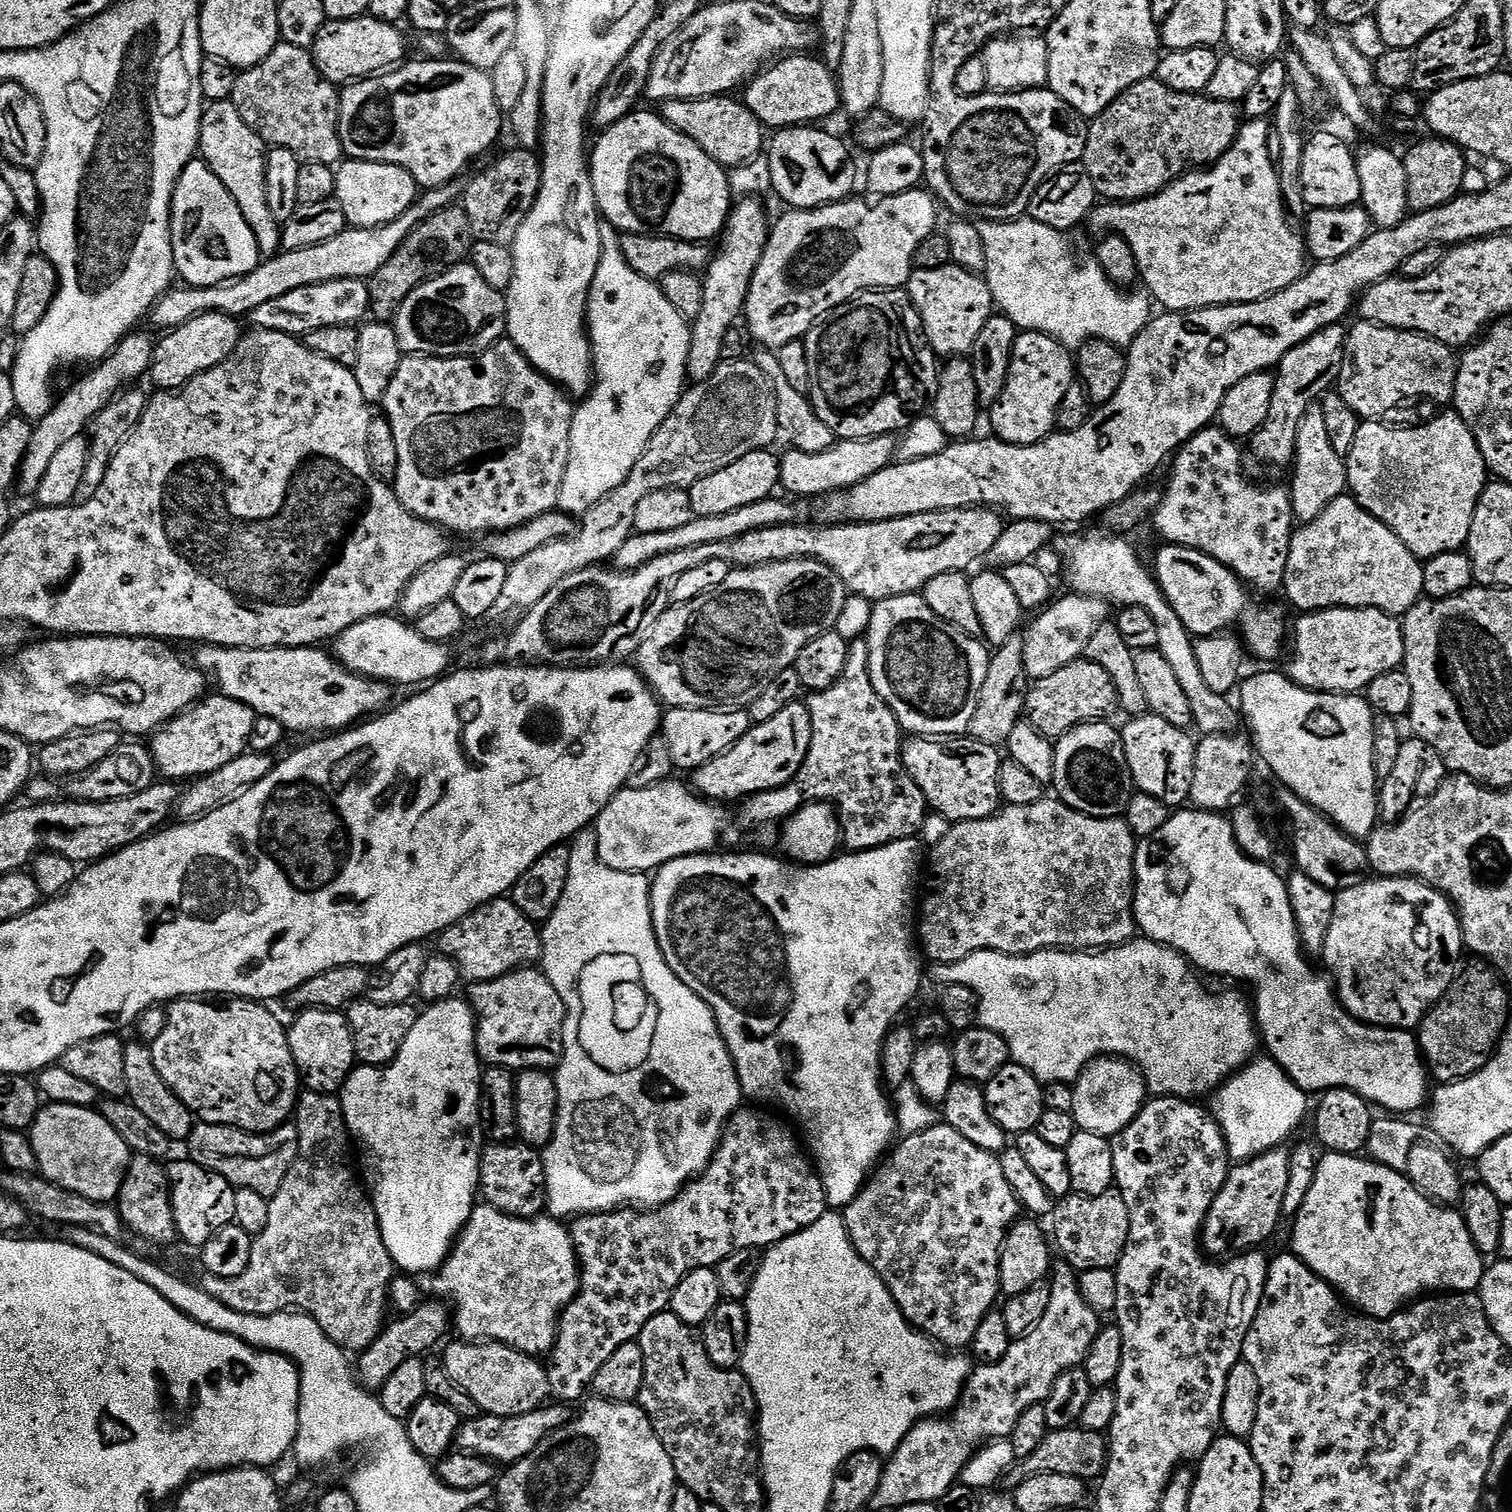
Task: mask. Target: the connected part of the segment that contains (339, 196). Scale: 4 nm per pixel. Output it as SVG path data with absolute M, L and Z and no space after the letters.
M348 158L336 168L334 199L342 202L351 227L381 228L410 210L410 206L418 199L418 185L405 168Z

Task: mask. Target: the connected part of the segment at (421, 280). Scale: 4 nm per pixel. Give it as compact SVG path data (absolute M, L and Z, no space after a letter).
M462 206L444 208L423 220L404 239L402 246L398 246L396 253L370 277L371 315L380 322L391 321L402 302L406 302L406 298L415 288L450 271L457 264L465 263L469 259L473 243L470 218Z

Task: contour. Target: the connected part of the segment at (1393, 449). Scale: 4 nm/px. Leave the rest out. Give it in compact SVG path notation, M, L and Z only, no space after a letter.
M1444 410L1441 411L1444 412L1441 414L1441 416L1436 416L1433 418L1432 421L1429 422L1429 424L1424 424L1421 426L1421 428L1391 428L1390 425L1384 424L1388 422L1381 422L1380 420L1366 420L1363 421L1360 425L1360 429L1358 430L1358 438L1354 438L1354 446L1350 450L1350 454L1348 457L1346 457L1346 463L1348 465L1348 492L1354 499L1357 500L1365 508L1366 511L1370 513L1374 518L1378 518L1382 521L1383 524L1387 526L1390 530L1394 530L1394 534L1398 534L1398 538L1403 542L1408 549L1410 549L1411 552L1413 552L1416 556L1416 559L1421 562L1426 562L1430 558L1434 558L1438 554L1446 554L1447 552L1459 552L1461 549L1467 545L1468 542L1468 535L1470 534L1470 526L1474 522L1474 510L1478 506L1478 498L1483 494L1484 492L1484 485L1489 483L1490 480L1490 473L1488 471L1487 464L1484 463L1484 459L1482 458L1482 450L1478 450L1478 442L1474 438L1474 434L1470 430L1470 426L1464 421L1461 416L1456 415L1455 411L1452 410Z

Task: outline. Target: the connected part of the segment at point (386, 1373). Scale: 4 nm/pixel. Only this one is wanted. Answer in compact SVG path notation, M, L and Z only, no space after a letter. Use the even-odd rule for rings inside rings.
M425 1299L417 1304L413 1312L397 1315L380 1331L380 1336L364 1352L359 1353L358 1379L363 1387L369 1390L381 1390L390 1382L398 1366L410 1362L415 1356L423 1357L444 1335L450 1332L450 1308L439 1299ZM440 1303L440 1304L439 1304ZM393 1323L393 1324L392 1324Z

